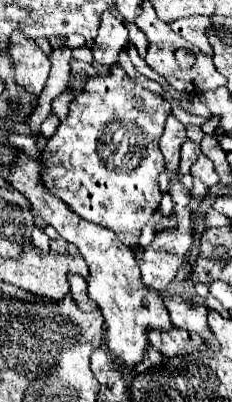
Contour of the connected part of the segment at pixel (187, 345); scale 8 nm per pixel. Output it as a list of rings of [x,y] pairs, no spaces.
[[[173,329],[171,333],[151,333],[149,343],[163,357],[177,357],[186,353],[190,355],[204,347],[204,342],[199,335],[183,329]]]

